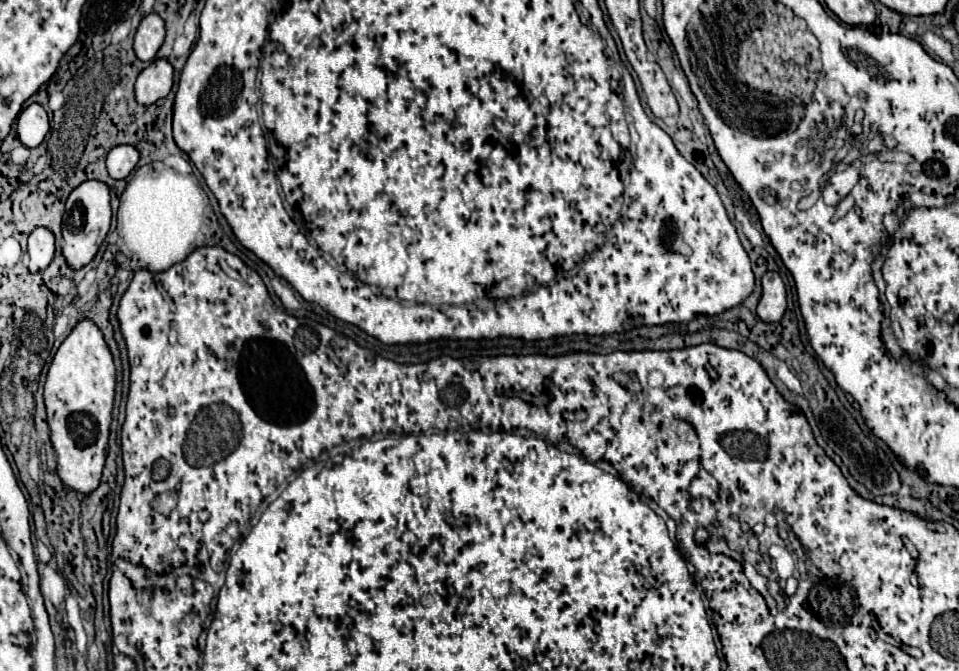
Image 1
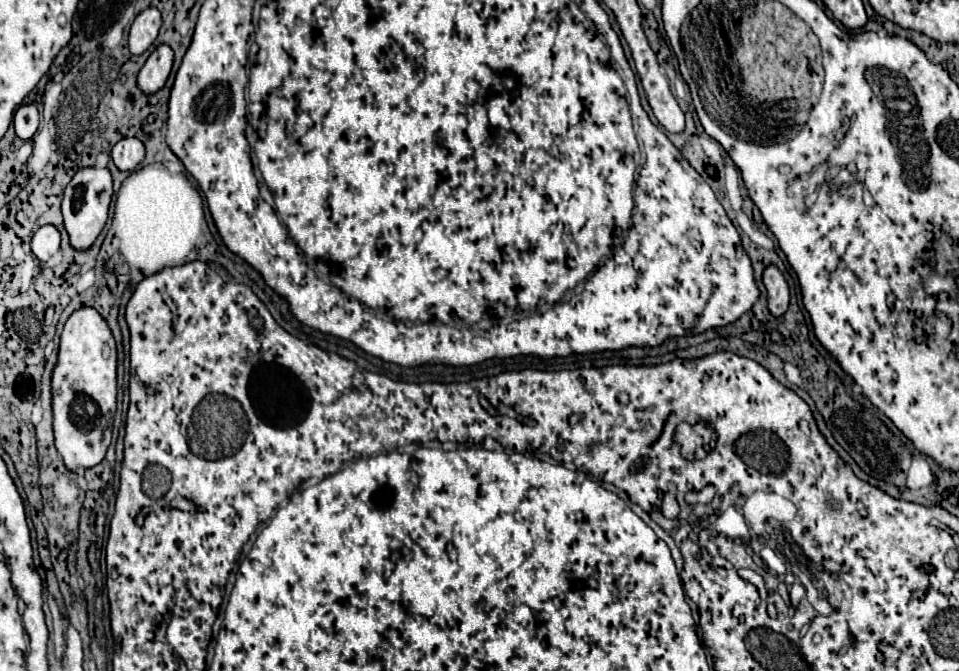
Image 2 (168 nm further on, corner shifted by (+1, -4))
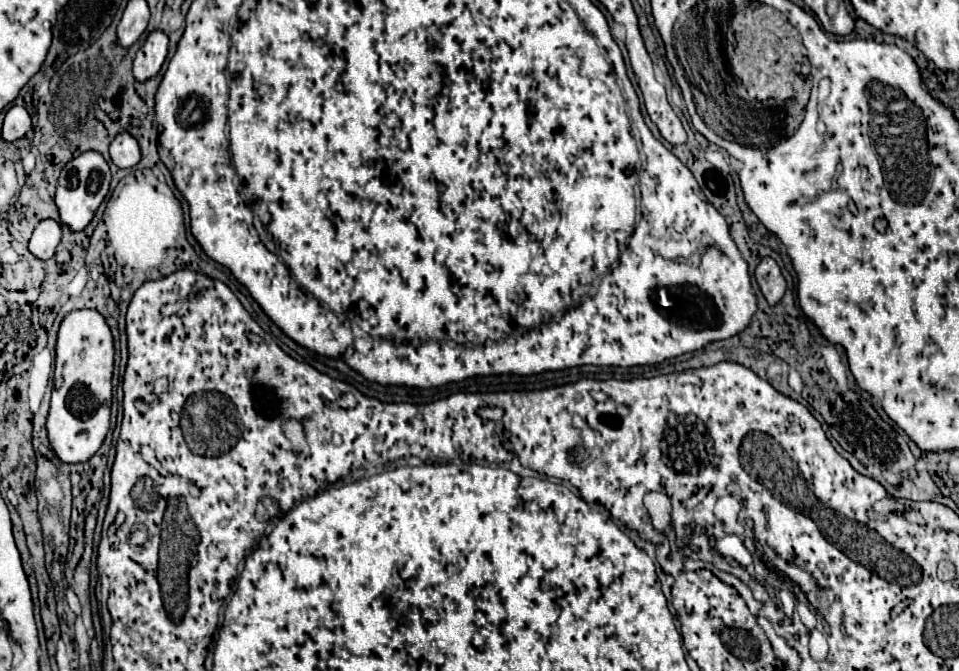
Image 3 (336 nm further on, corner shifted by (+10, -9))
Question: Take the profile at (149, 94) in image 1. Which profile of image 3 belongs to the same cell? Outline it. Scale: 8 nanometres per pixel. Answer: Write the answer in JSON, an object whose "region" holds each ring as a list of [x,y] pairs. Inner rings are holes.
{"region":[[[163,31],[149,33],[143,47],[137,51],[137,57],[133,61],[133,77],[137,81],[147,81],[155,77],[167,57],[167,35]]]}

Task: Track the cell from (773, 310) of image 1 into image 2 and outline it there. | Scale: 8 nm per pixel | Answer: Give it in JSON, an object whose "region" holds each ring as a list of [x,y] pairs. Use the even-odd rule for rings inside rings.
{"region":[[[768,266],[764,270],[764,286],[768,290],[768,308],[772,312],[772,316],[782,316],[788,310],[788,302],[790,302],[790,290],[788,284],[782,276],[782,272],[776,266]]]}

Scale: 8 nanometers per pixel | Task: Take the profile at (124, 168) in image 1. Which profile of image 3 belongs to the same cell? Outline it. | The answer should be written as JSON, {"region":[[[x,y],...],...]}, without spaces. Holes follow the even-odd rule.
{"region":[[[123,133],[123,135],[117,135],[109,147],[109,155],[111,155],[111,161],[119,167],[119,169],[129,169],[129,167],[135,167],[141,159],[141,153],[139,153],[139,145],[135,141],[135,137],[131,137],[129,133]]]}

